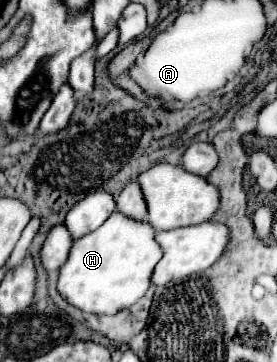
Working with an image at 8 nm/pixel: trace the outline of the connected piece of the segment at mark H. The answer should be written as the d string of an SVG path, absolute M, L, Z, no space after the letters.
M115 211L99 229L79 237L73 241L73 247L69 251L67 261L63 267L59 267L59 277L57 277L57 291L65 297L65 301L85 313L95 313L95 315L115 315L123 309L129 309L133 303L137 303L147 289L151 287L151 273L153 267L159 263L163 257L161 247L155 241L155 229L149 223L139 223L123 213Z

